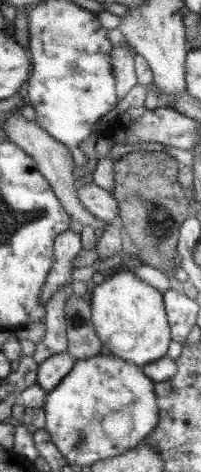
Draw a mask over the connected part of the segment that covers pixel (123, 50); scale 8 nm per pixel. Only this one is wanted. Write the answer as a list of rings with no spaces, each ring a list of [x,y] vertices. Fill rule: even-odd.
[[[128,45],[111,46],[110,65],[113,69],[115,94],[118,102],[137,83],[134,71],[134,50]]]

